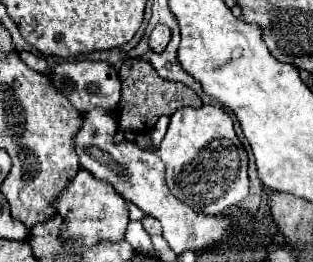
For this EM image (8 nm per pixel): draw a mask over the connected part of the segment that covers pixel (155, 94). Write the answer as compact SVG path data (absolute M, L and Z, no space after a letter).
M127 59L121 69L119 77L123 83L123 97L119 103L119 129L133 129L137 133L149 133L155 127L155 121L161 115L171 115L175 109L183 105L201 105L201 97L183 83L165 81L157 75L153 65L145 59Z

